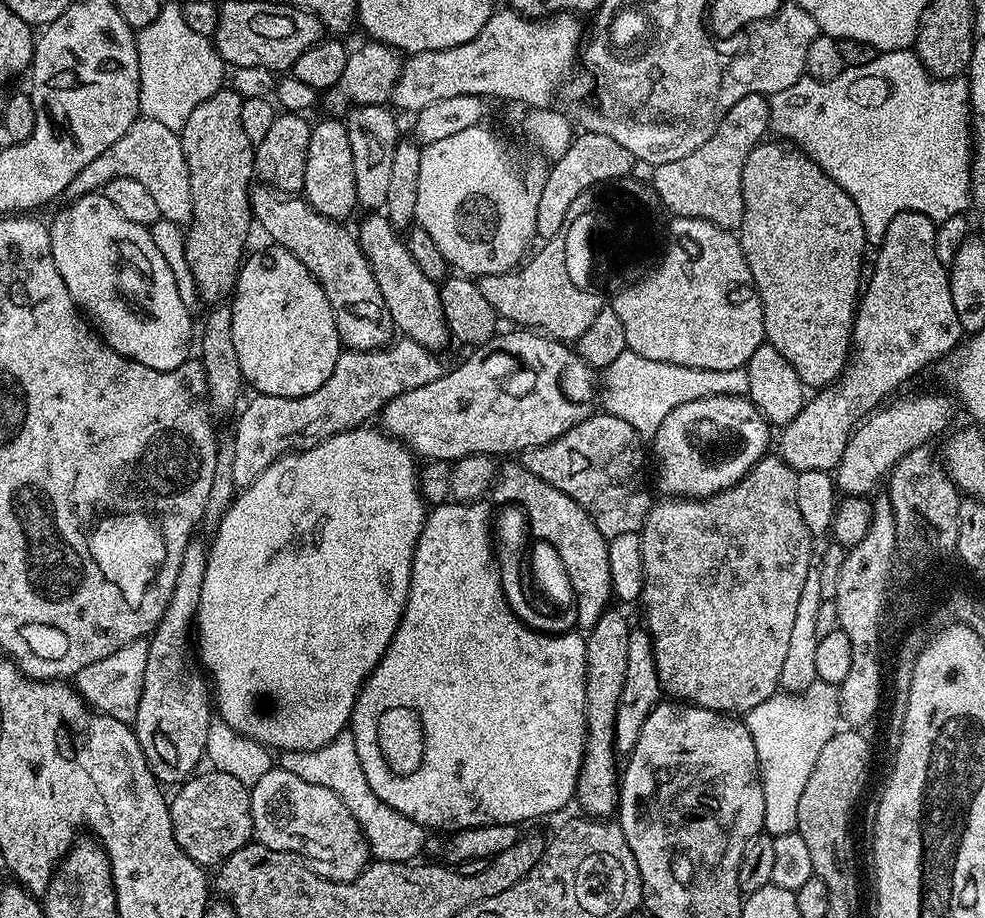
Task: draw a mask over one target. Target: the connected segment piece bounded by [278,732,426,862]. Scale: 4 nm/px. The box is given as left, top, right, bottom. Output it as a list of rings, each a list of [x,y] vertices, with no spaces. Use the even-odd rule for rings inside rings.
[[[340,733],[318,747],[285,749],[279,756],[279,767],[286,769],[288,773],[295,773],[303,781],[313,782],[314,785],[326,786],[342,798],[343,804],[359,822],[377,859],[410,862],[417,857],[415,855],[424,844],[425,829],[394,807],[390,807],[373,790],[373,786],[366,779],[351,733]]]

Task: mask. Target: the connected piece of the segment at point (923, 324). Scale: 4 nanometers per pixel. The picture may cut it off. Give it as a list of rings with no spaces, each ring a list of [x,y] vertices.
[[[899,212],[897,216],[890,218],[890,226],[886,226],[884,240],[878,245],[880,257],[876,260],[876,269],[869,280],[867,277],[866,287],[856,306],[856,316],[850,333],[850,340],[854,345],[850,352],[850,363],[835,386],[825,387],[821,391],[824,393],[813,400],[811,397],[800,413],[791,422],[783,425],[781,432],[784,433],[780,436],[778,455],[797,474],[806,470],[827,473],[835,470],[846,450],[854,425],[863,421],[877,407],[875,404],[887,392],[894,391],[911,372],[918,371],[926,364],[935,365],[961,343],[965,330],[958,322],[958,314],[954,311],[954,298],[950,298],[948,268],[938,258],[937,227],[937,221],[931,220],[921,212]]]

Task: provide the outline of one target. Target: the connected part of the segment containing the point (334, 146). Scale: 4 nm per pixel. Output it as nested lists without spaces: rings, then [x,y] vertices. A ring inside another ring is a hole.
[[[343,119],[312,124],[310,150],[306,150],[306,178],[302,196],[315,212],[328,220],[344,222],[352,211],[357,211],[354,157],[350,154],[350,134]]]

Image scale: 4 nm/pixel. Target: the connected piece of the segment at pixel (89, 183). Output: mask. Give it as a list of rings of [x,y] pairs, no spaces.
[[[138,118],[94,162],[83,168],[73,180],[68,183],[67,195],[75,198],[89,196],[91,192],[100,192],[114,178],[134,178],[134,182],[142,182],[154,202],[158,202],[161,217],[172,220],[177,225],[183,225],[192,219],[192,199],[190,198],[190,182],[188,167],[182,154],[180,138],[170,126],[162,126],[162,122],[154,122],[147,118]]]

